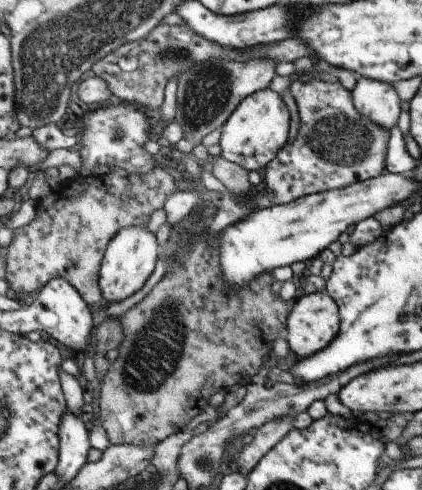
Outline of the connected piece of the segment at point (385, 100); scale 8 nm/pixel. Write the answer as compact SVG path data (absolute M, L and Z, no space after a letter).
M360 76L356 78L354 87L350 91L350 98L354 110L358 110L358 114L366 116L370 122L378 124L380 130L389 132L396 124L402 102L394 92L392 83L368 80Z

